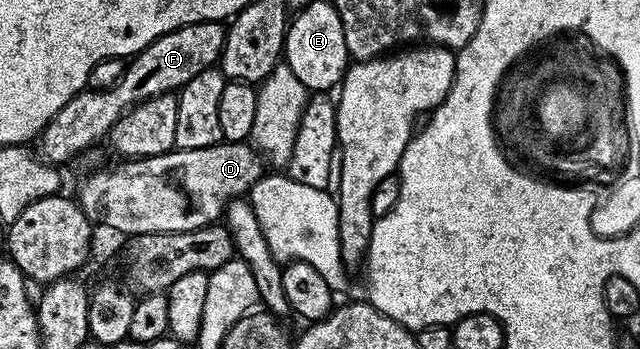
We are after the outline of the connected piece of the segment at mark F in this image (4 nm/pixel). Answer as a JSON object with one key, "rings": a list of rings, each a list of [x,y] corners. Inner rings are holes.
{"rings":[[[223,22],[191,23],[158,37],[146,49],[142,49],[125,66],[124,76],[109,91],[85,89],[71,99],[55,117],[44,126],[38,136],[39,154],[49,164],[61,165],[107,136],[108,131],[126,111],[144,99],[155,95],[179,92],[198,73],[215,68],[224,51],[226,27]]]}

